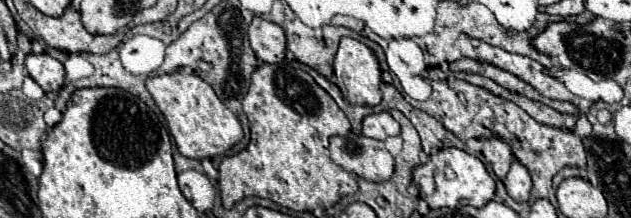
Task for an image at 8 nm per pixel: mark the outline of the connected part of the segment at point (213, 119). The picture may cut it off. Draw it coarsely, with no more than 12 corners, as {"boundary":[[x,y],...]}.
{"boundary":[[191,68],[149,77],[181,155],[223,155],[235,113]]}

